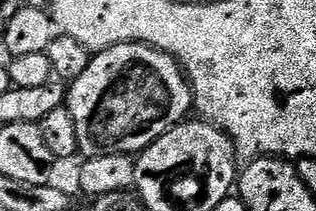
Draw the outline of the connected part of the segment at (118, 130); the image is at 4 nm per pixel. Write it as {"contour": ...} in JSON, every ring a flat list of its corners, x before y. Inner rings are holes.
{"contour":[[121,42,94,53,87,72,72,82,67,96,67,107,77,129,79,150,85,158,120,154,136,156,167,131,186,121,192,106,195,106,195,93,180,62,144,42]]}

